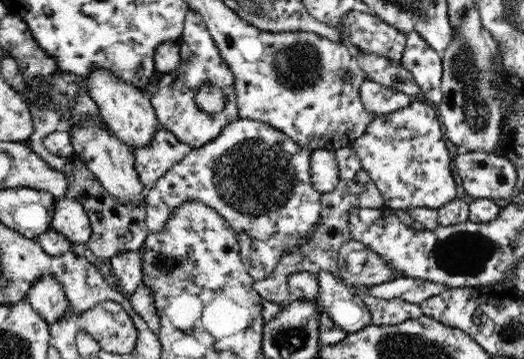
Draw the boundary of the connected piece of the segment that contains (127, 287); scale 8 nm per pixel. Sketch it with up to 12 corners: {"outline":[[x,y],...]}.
{"outline":[[138,252],[109,259],[118,285],[128,294],[141,286]]}

